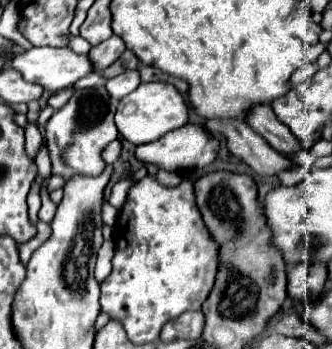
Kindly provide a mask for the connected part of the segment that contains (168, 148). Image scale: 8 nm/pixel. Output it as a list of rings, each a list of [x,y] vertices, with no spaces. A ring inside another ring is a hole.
[[[183,125],[179,129],[169,131],[165,137],[161,137],[153,143],[139,145],[135,149],[135,157],[137,157],[137,161],[141,161],[145,165],[155,165],[157,169],[163,169],[163,171],[169,171],[169,173],[173,173],[173,171],[179,173],[179,171],[209,165],[217,155],[217,147],[219,147],[219,143],[213,137],[209,137],[205,133],[205,129],[201,129],[197,125]]]

